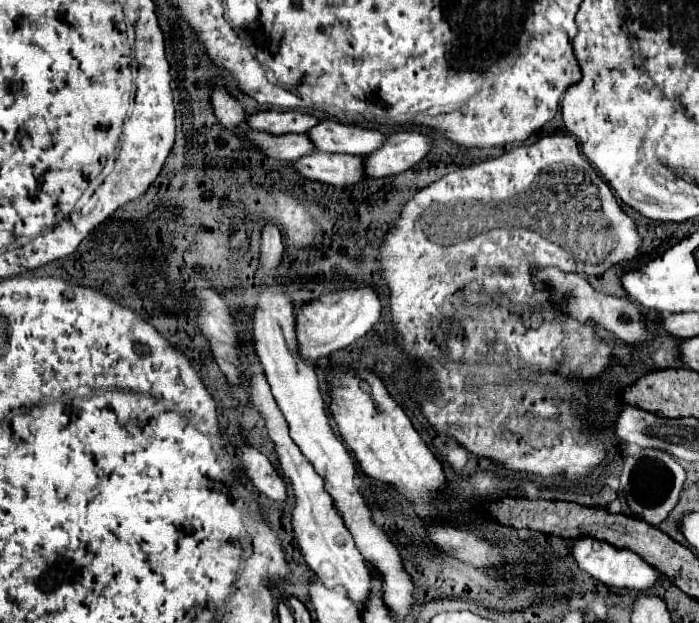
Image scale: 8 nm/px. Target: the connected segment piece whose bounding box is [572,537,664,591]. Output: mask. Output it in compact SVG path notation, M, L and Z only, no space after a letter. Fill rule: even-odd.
M582 537L578 541L574 541L572 547L572 555L578 563L578 567L582 571L586 571L588 575L592 575L594 579L612 585L612 587L626 587L626 589L638 589L638 591L646 591L658 585L660 579L664 579L664 575L652 567L650 563L646 563L638 553L632 553L630 549L618 549L606 541L598 541L598 539L588 539Z

